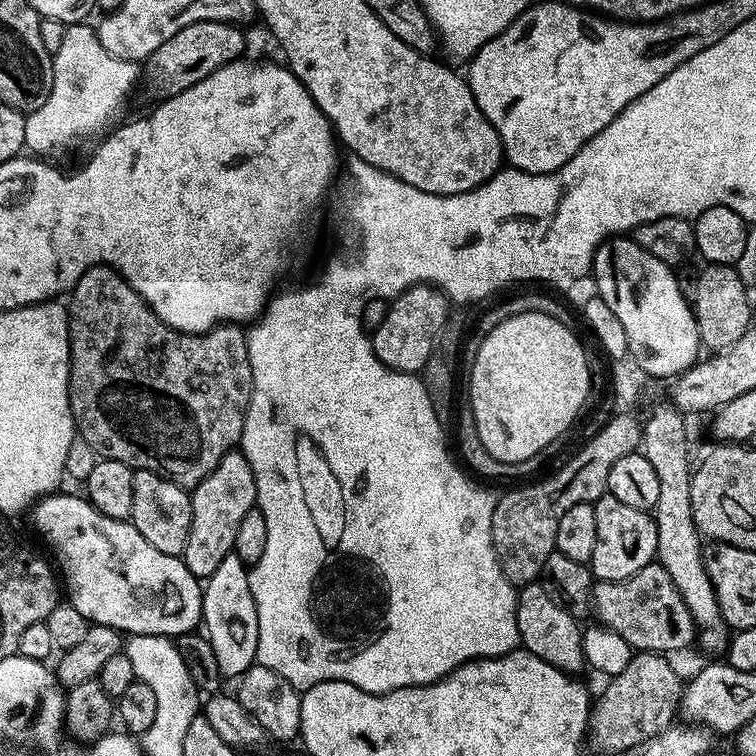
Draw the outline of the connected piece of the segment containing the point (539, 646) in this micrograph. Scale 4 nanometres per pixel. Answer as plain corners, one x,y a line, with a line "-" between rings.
540,582
523,585
516,598
516,621
523,651
529,656
542,658
542,662
556,668
561,674
576,674
574,672
585,671
584,633
581,625
571,616
563,603
542,585
543,583

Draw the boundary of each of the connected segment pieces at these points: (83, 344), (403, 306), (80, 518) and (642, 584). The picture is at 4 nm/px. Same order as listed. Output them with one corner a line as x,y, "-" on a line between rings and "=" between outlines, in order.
103,264
94,266
78,278
78,282
70,290
72,301
66,304
68,316
69,354
68,362
68,400
72,421
79,439
84,439
101,457
117,460
127,468
136,472
153,472
163,480
174,482
180,488
191,490
202,482
222,462
227,452
233,451
240,443
240,435
244,429
244,419
248,413
248,399
252,396
252,371
250,370
250,354
248,338
243,327
235,324
220,324
198,336
189,336
174,332
167,328
123,278
113,268
=
417,286
410,288
401,296
391,301
388,313
384,316
384,321
376,328
376,333
371,333
372,349
377,360
385,368
391,368
393,372
420,374
423,373
424,364
430,358
430,354
436,349
436,341
441,332
444,331
450,320
448,308
450,304
447,299
437,289
431,286
=
53,494
39,499
31,509
36,532
44,536
60,563
62,588
68,591
67,603
93,625
136,636
177,638
197,630
201,623
202,584
190,574
179,556
167,556
154,550
128,520
111,520
96,512
83,495
=
658,562
646,565
629,580
599,581
592,590
594,616
599,623
624,638
636,652
673,654
680,652
691,640
695,641
698,629
678,586

